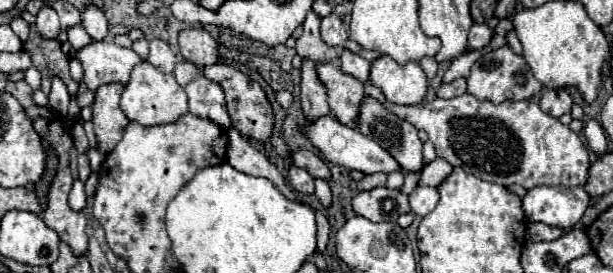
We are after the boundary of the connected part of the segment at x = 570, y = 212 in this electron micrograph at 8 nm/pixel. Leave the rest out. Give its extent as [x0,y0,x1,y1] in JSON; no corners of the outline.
[523,186,591,228]

